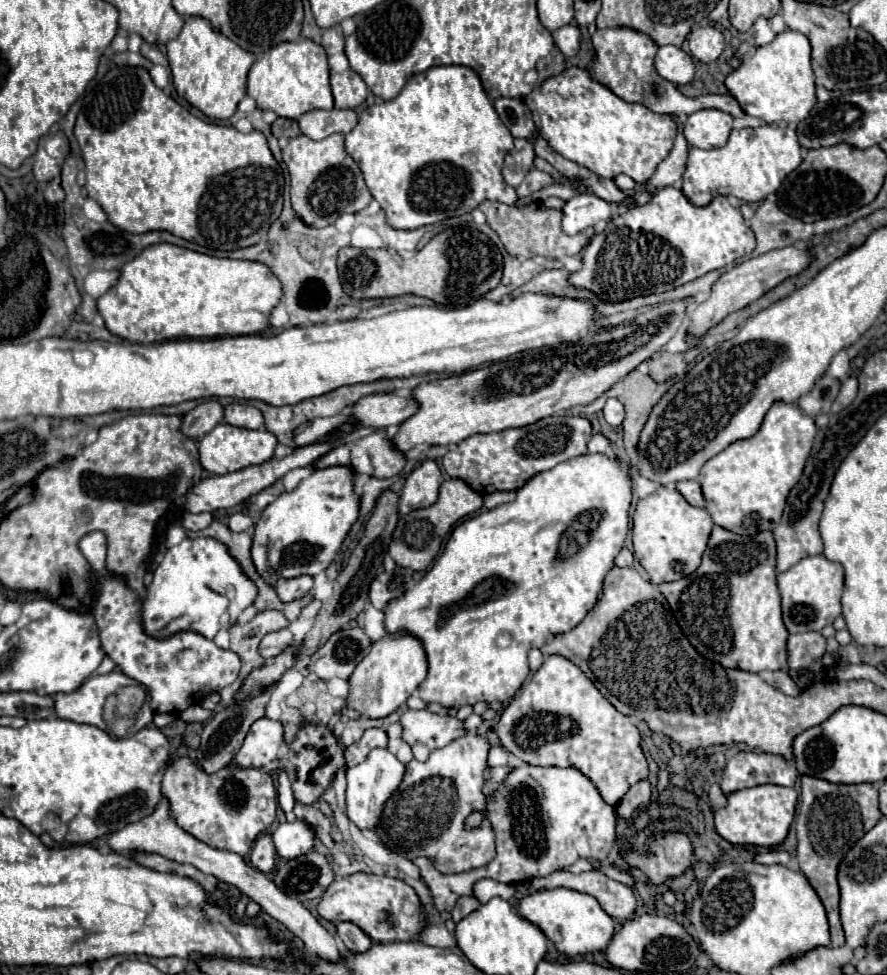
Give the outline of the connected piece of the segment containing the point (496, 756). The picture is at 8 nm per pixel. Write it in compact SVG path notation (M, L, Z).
M493 746L491 748L491 757L488 757L487 767L492 766L505 766L505 762L507 762L507 756L505 756L505 748L501 748L501 746Z

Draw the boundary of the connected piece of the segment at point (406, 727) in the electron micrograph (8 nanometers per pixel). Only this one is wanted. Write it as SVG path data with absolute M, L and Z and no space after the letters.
M407 710L401 716L403 724L403 740L407 744L421 742L429 750L443 748L451 740L465 734L461 730L461 722L453 716L439 716L427 710Z

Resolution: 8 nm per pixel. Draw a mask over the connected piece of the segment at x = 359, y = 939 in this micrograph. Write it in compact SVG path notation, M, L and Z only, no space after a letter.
M337 922L337 934L351 952L365 952L371 946L371 938L353 922Z

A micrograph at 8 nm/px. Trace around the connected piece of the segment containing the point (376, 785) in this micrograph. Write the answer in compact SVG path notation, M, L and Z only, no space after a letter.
M387 748L371 750L369 756L365 758L365 762L361 762L353 768L347 768L347 816L349 816L349 820L361 830L363 828L373 830L381 820L385 802L399 788L403 774L405 774L405 766Z

